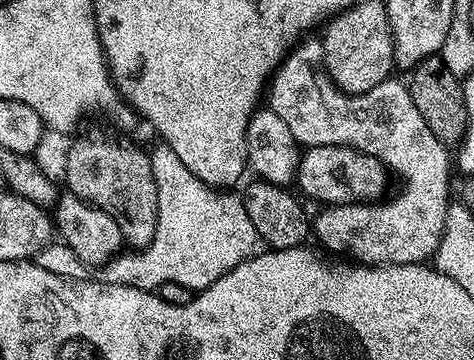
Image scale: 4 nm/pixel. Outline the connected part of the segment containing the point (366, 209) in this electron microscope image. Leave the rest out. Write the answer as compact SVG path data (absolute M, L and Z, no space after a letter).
M313 37L302 38L281 60L280 67L273 72L267 84L268 110L283 117L287 129L291 129L293 138L298 144L305 147L319 145L354 147L356 151L375 157L380 163L385 164L394 176L397 174L401 178L401 192L394 199L322 206L321 212L317 216L315 214L312 216L312 234L315 239L317 235L318 241L322 243L320 246L326 252L340 253L361 265L425 263L432 260L437 254L437 246L445 232L447 209L451 202L451 196L449 196L450 148L443 141L439 141L435 133L431 133L427 121L423 121L419 109L415 109L415 101L411 101L411 93L404 82L400 83L397 77L390 77L379 85L375 85L375 89L367 93L349 95L339 90L329 78L329 73L325 69L325 54L321 48L320 38L309 38Z

